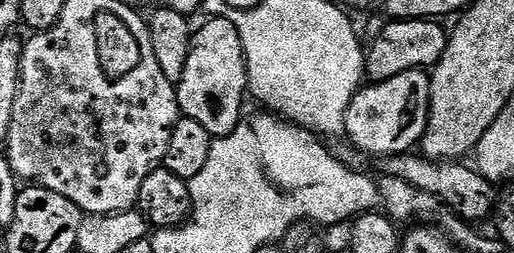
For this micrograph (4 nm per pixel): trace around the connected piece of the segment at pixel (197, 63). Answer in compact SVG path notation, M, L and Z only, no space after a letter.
M216 18L203 22L194 28L189 61L185 61L177 94L182 118L197 121L211 136L218 137L233 133L244 114L243 97L248 94L246 55L233 22Z

